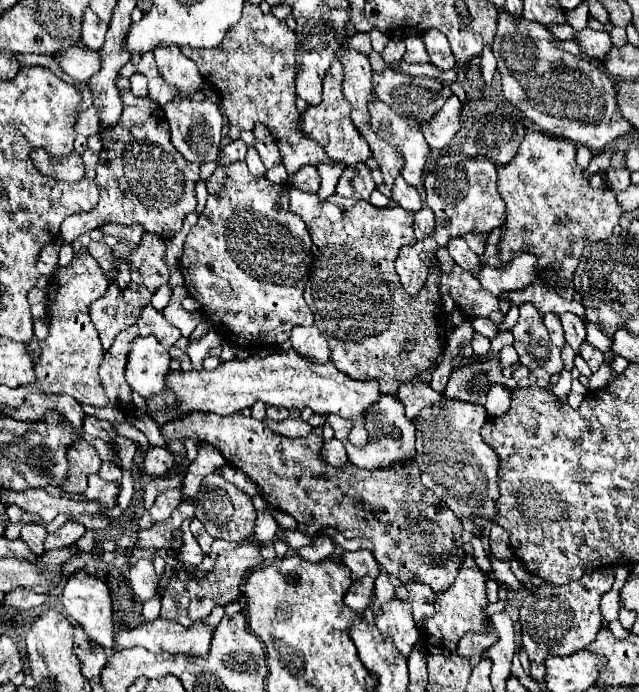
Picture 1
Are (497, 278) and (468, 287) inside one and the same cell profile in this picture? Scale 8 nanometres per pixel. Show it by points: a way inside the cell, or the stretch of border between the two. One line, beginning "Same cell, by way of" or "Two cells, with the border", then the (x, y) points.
Two cells, with the border (474, 274), (475, 279), (478, 279), (478, 282), (485, 288), (485, 291), (499, 298)

